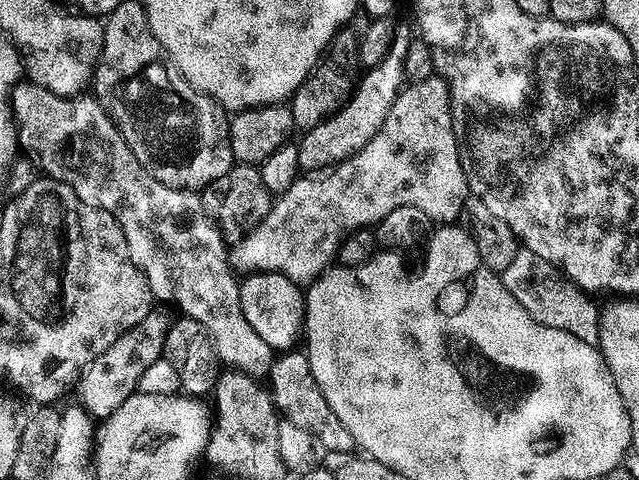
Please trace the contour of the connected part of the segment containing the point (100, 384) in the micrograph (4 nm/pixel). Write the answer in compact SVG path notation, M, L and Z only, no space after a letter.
M152 308L145 320L141 320L141 324L113 340L113 344L109 344L109 348L105 348L105 352L101 352L101 356L97 356L97 360L93 360L93 364L89 364L79 375L77 402L92 418L108 418L113 411L121 408L121 404L125 404L125 400L129 400L129 396L138 391L141 375L149 369L149 364L164 357L165 336L169 332L173 318L159 309L163 308Z

